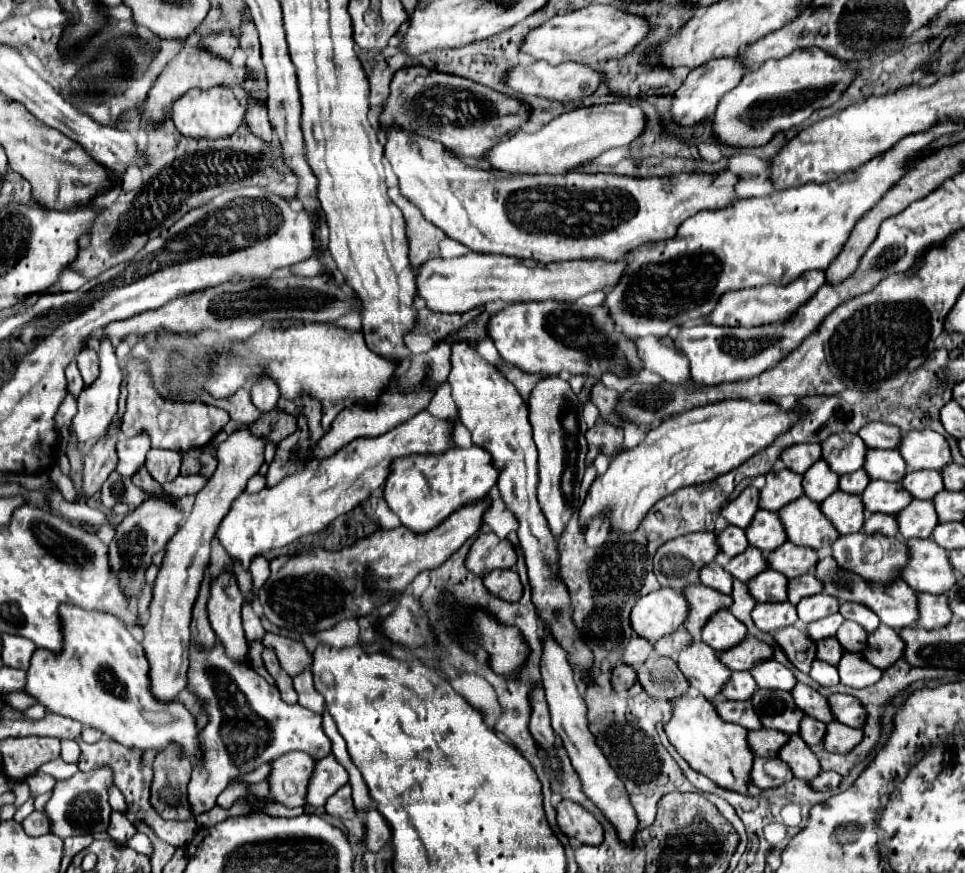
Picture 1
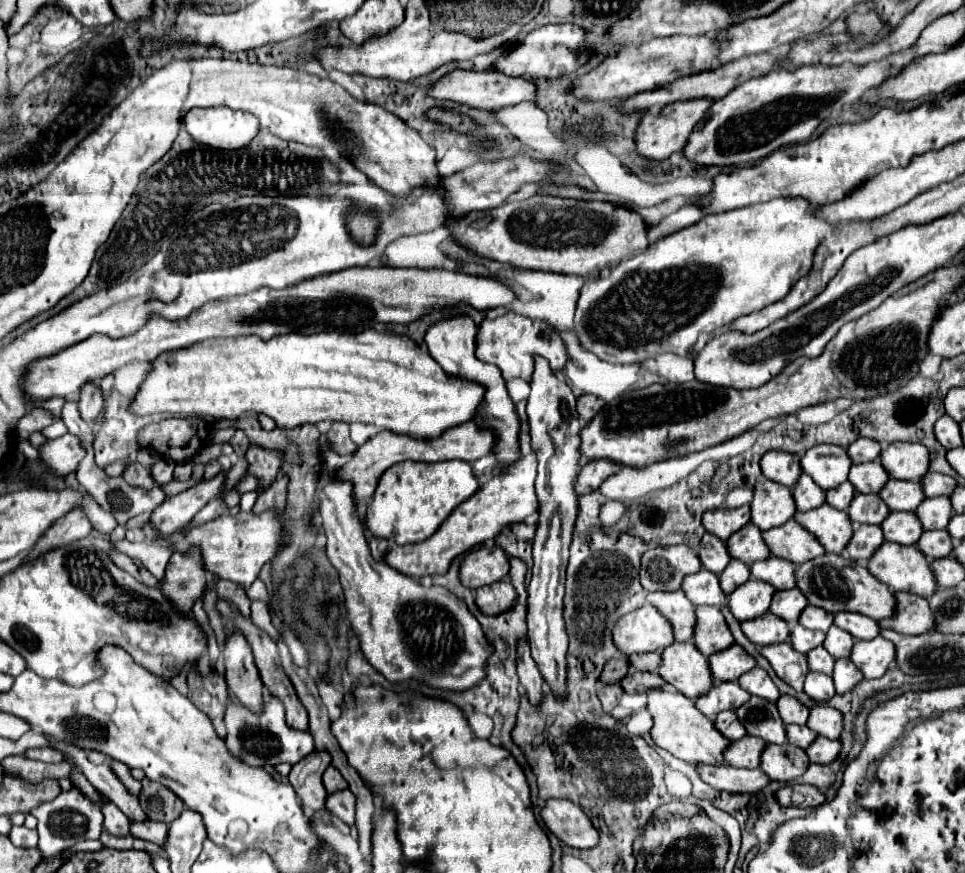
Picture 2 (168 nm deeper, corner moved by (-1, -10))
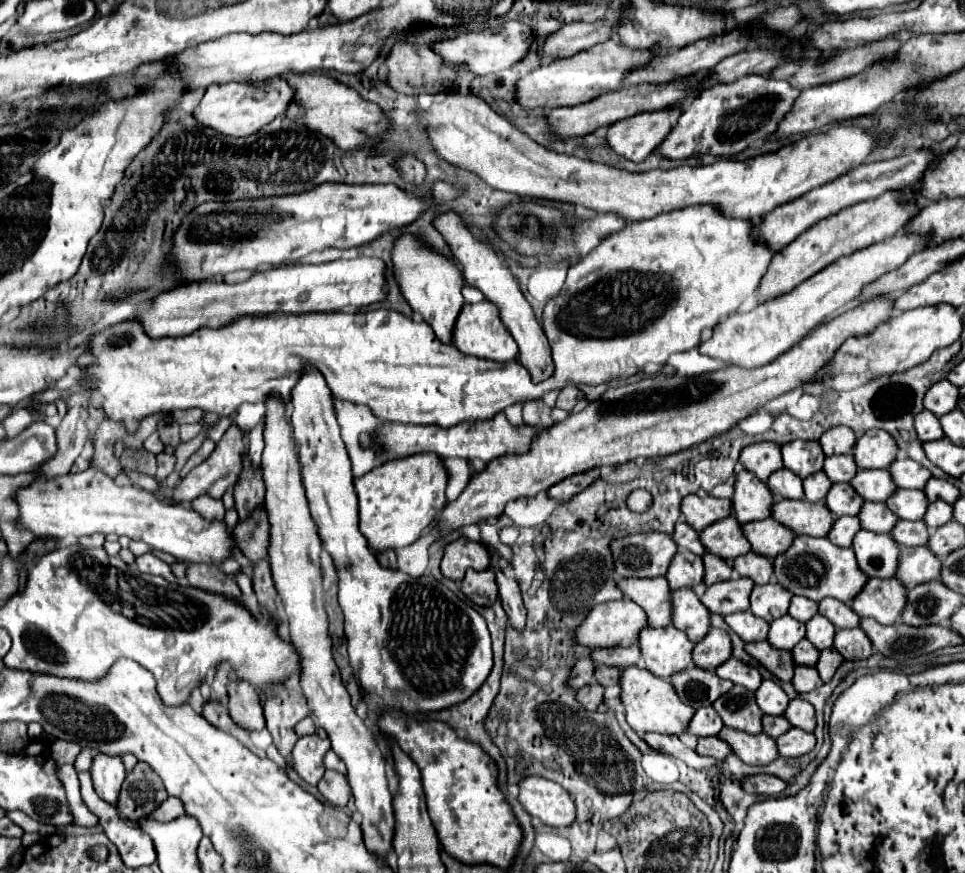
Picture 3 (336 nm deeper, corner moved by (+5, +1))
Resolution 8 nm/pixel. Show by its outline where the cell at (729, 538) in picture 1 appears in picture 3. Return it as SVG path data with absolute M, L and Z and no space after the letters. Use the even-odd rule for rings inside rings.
M682 519L676 521L676 529L674 529L674 533L672 533L672 539L676 541L676 545L678 545L680 549L692 551L692 553L696 553L696 555L700 555L700 557L704 555L704 547L702 547L702 543L700 543L698 533L696 533L688 523L684 523Z

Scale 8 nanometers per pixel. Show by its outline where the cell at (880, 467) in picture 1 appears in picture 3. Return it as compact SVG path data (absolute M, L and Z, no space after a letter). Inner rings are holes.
M832 455L832 457L826 457L824 459L824 469L826 477L832 481L832 483L842 483L842 481L850 481L858 467L852 459L852 455Z

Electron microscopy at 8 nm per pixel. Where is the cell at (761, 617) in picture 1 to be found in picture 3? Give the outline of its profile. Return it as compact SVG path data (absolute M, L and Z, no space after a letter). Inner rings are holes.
M742 611L742 613L726 615L724 621L726 621L726 625L728 625L744 643L766 641L768 623L764 623L764 619L756 617L752 611Z

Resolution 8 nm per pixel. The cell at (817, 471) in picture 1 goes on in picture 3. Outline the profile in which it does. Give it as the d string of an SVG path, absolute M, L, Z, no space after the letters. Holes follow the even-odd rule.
M778 469L776 473L772 473L766 481L766 487L778 499L804 499L802 479L788 469Z

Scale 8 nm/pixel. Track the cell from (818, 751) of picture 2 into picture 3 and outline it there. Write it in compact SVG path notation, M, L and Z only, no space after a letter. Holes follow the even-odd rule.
M788 729L788 733L784 733L776 739L780 757L800 757L804 753L810 753L814 749L814 745L816 745L814 735L802 731L802 729Z

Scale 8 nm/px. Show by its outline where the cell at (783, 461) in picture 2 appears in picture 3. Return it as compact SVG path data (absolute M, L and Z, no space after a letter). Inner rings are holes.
M754 443L740 453L740 465L764 481L770 473L782 467L780 447L776 443Z

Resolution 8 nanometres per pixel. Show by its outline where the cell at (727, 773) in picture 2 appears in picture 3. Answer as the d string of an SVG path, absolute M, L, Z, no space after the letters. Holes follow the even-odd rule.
M644 733L642 739L656 751L660 753L666 753L666 755L672 755L680 761L684 761L688 767L694 767L694 769L704 769L704 767L714 767L714 765L720 765L720 761L716 759L708 759L708 757L700 757L696 755L694 749L686 747L676 735L660 735L660 733Z

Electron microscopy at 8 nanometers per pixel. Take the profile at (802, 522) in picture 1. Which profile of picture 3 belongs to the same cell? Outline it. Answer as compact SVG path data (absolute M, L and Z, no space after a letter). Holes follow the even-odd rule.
M772 517L762 519L762 521L744 523L742 533L748 539L752 551L770 561L782 551L786 551L792 545L792 537L794 537L792 531L788 531L784 525L780 525Z

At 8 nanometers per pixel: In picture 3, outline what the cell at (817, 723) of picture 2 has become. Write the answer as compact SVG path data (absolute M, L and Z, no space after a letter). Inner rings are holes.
M792 699L788 703L788 709L784 711L784 717L788 719L788 723L792 727L798 727L798 729L804 729L804 731L810 731L810 733L816 727L814 707L804 699Z

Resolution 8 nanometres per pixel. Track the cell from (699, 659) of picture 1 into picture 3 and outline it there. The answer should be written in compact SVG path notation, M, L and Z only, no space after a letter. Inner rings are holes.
M672 625L660 629L644 627L640 631L638 645L646 669L660 679L668 679L692 663L694 643Z

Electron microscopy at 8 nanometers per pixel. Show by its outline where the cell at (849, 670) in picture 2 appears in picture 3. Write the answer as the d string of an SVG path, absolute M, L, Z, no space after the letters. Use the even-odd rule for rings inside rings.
M824 649L824 651L820 651L818 663L816 663L816 669L820 673L820 679L824 683L828 683L842 661L844 661L844 657L840 657L840 653L836 653L836 649Z

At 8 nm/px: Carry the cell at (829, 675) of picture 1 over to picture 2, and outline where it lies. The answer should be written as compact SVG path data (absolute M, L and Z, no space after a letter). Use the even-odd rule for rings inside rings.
M808 672L804 682L804 692L818 702L828 702L836 694L834 682L830 680L830 676L822 676L818 672Z

